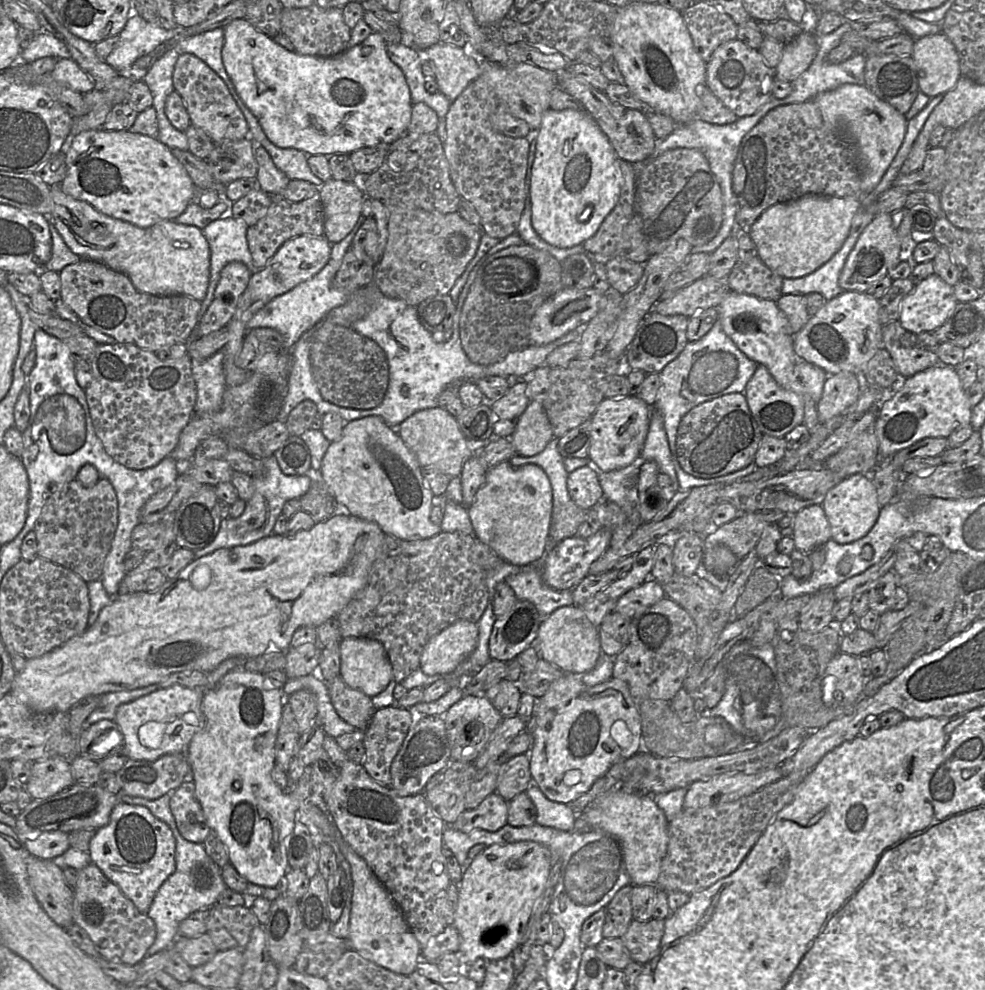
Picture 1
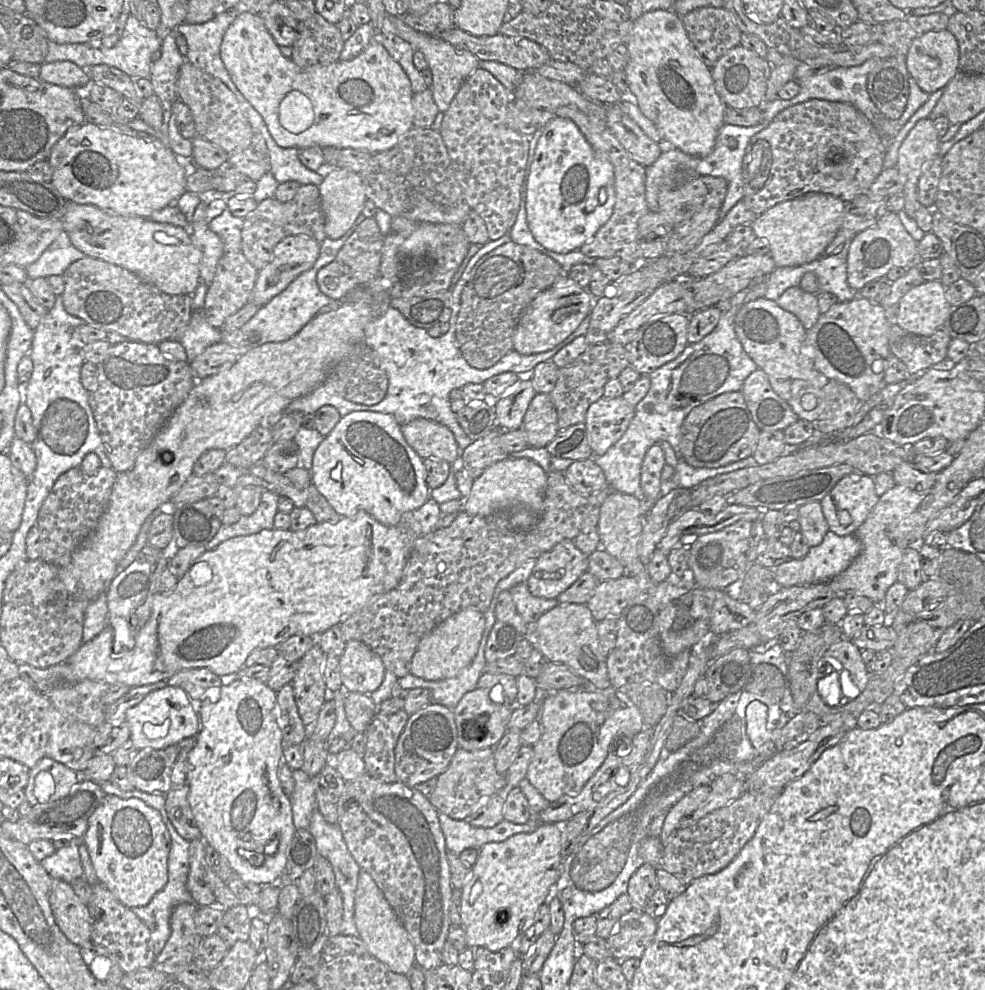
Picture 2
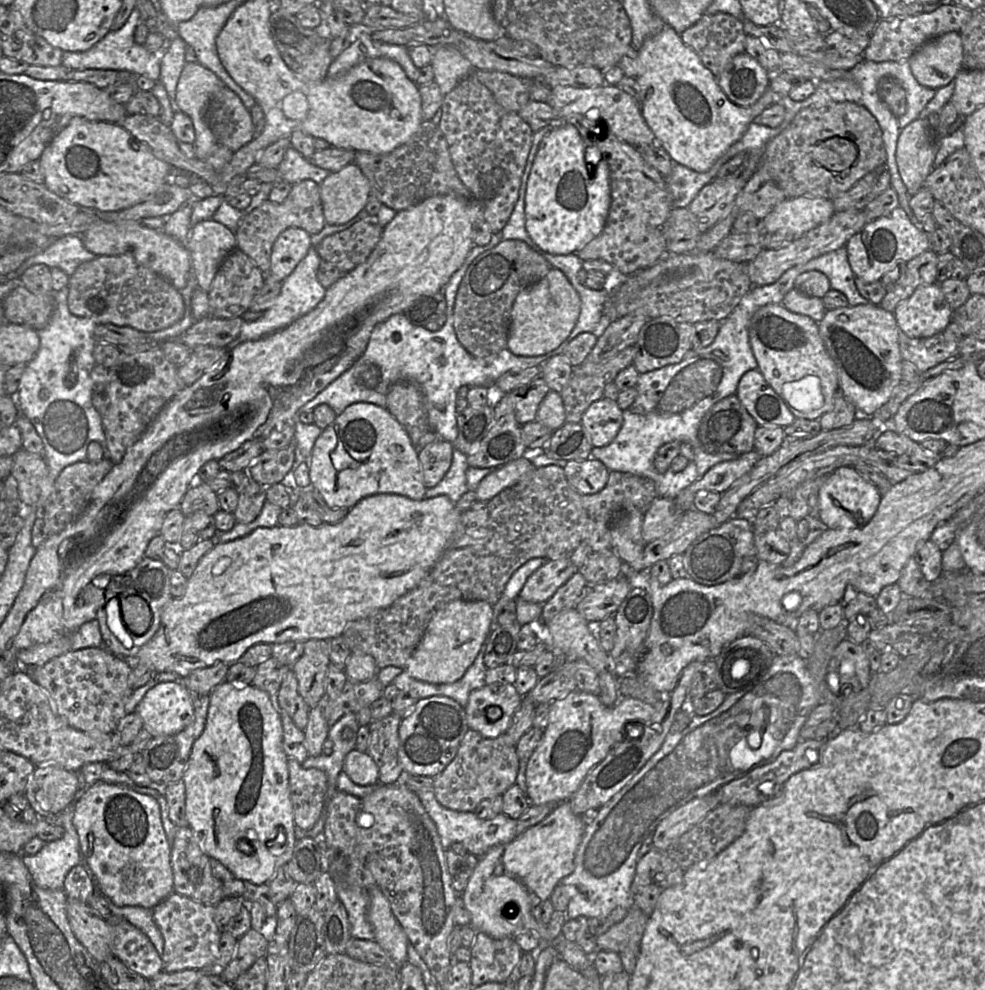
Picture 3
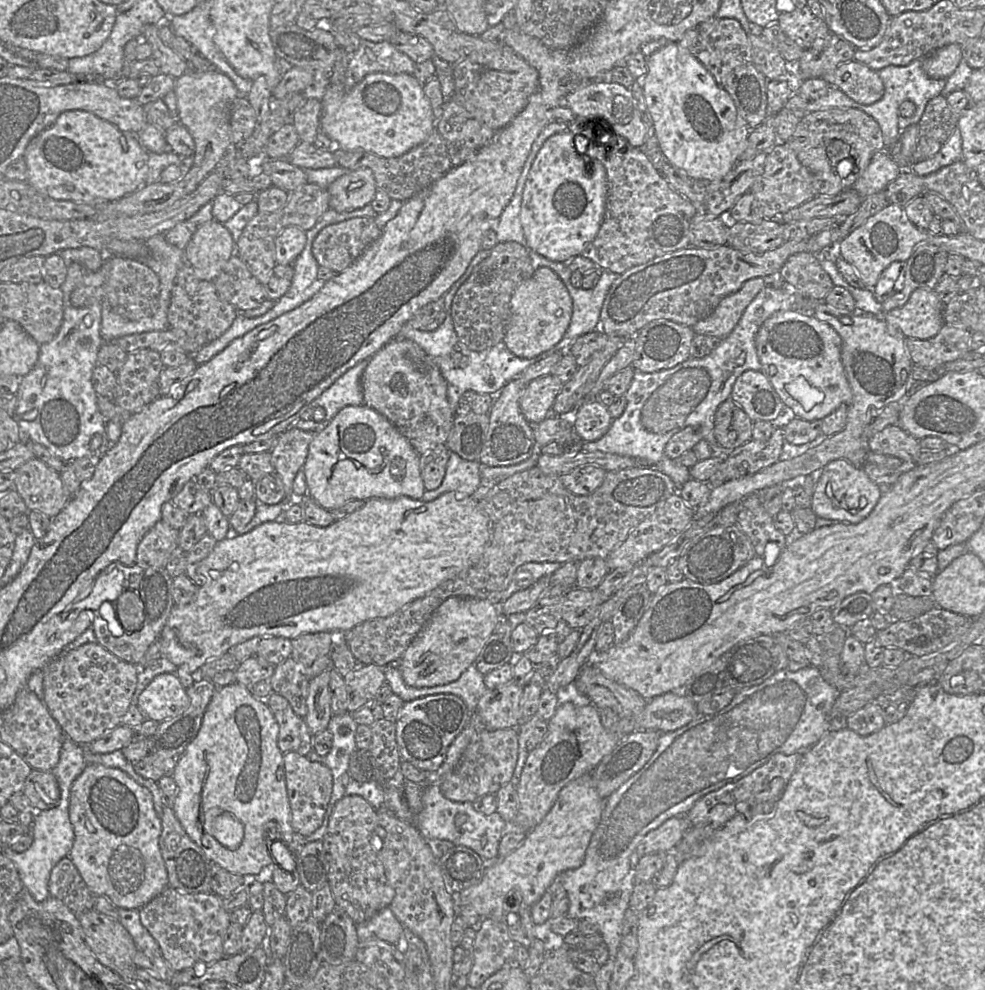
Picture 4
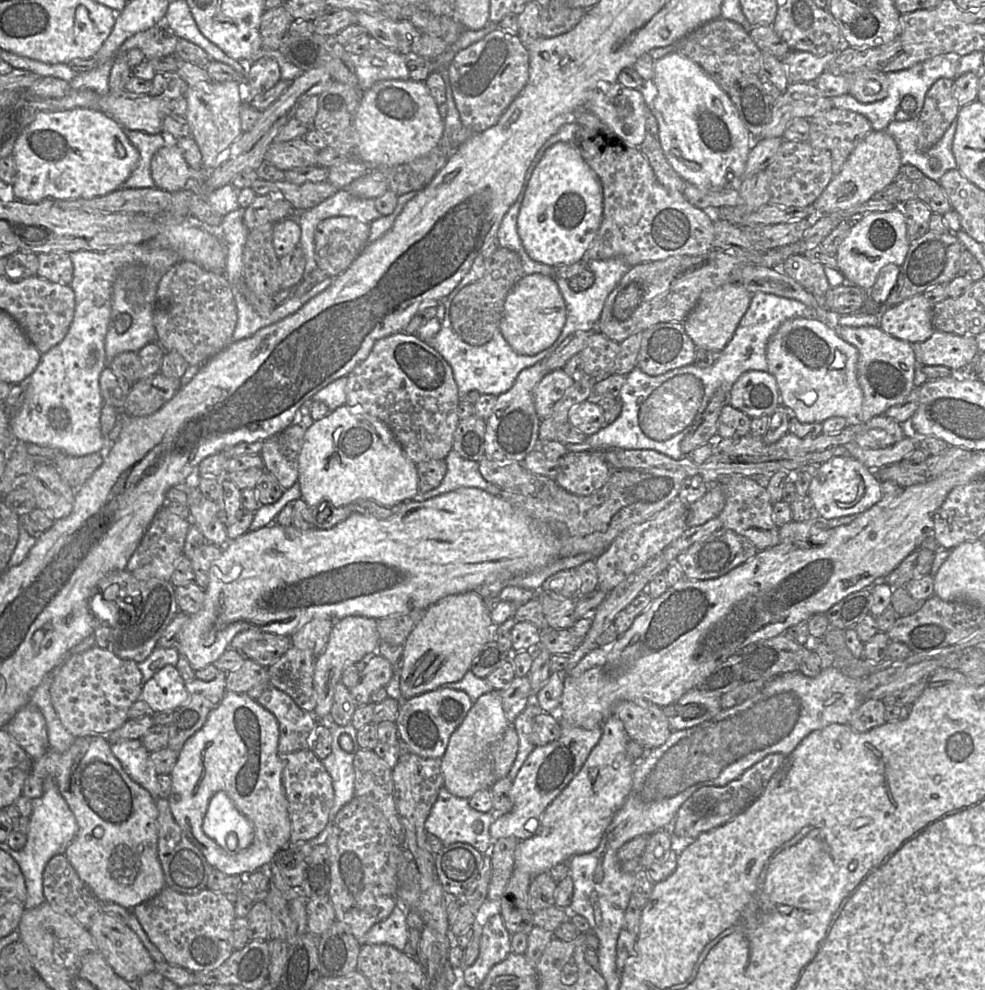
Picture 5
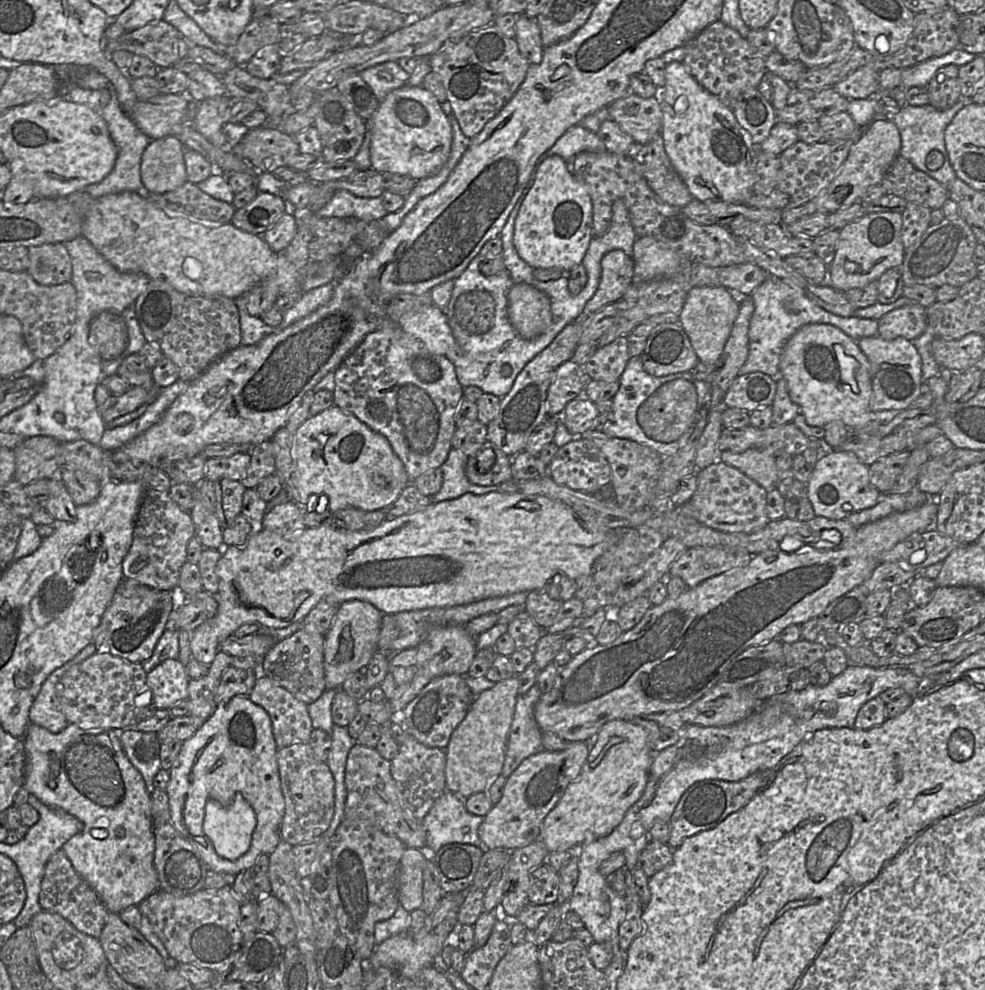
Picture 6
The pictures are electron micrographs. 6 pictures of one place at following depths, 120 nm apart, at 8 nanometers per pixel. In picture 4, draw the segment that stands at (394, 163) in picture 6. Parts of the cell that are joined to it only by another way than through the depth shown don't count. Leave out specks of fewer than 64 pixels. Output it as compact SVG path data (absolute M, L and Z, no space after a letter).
M370 73L353 88L346 92L342 89L343 86L331 86L322 97L320 132L343 150L364 150L383 158L399 157L425 142L435 130L433 108L425 96L423 84L414 75Z

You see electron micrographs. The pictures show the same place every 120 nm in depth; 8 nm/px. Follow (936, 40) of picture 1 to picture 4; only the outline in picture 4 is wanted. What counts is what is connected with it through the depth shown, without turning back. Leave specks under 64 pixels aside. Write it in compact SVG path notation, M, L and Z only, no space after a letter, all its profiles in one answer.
M956 43L946 45L923 57L923 70L933 79L948 79L963 58L962 46Z

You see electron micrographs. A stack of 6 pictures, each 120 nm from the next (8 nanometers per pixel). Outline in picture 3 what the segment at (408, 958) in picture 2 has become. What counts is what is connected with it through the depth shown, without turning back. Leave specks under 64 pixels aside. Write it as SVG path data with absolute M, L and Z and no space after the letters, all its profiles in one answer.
M377 885L368 888L370 905L368 920L371 923L375 941L387 952L397 966L408 961L409 939L394 916L388 899Z

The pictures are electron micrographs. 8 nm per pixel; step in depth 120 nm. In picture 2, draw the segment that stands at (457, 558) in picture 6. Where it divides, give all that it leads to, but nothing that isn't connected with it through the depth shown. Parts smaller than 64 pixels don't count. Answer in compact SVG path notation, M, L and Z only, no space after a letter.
M428 498L418 509L404 513L401 522L396 526L387 526L367 512L360 510L354 516L337 516L337 520L317 522L299 531L290 529L264 529L258 533L236 536L221 542L212 550L206 550L190 566L187 572L178 580L176 587L171 592L157 592L153 596L152 611L147 622L137 631L136 642L133 649L128 651L114 652L114 634L110 625L105 628L91 641L83 643L80 648L64 661L71 668L70 682L82 680L94 680L107 684L124 684L130 688L157 683L168 680L174 674L185 669L208 668L219 677L238 673L245 666L247 657L254 650L277 647L280 643L295 634L305 634L316 637L335 624L340 624L347 616L363 608L369 601L395 588L402 579L403 571L412 547L412 542L419 536L424 536L438 528L441 515L439 504Z

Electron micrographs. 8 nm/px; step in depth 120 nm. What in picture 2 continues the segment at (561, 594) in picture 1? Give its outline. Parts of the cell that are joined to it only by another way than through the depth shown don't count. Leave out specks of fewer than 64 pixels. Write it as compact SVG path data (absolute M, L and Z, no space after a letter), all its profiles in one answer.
M520 583L510 589L517 613L526 624L538 620L545 612L558 605L557 599L545 599L533 596L527 583Z

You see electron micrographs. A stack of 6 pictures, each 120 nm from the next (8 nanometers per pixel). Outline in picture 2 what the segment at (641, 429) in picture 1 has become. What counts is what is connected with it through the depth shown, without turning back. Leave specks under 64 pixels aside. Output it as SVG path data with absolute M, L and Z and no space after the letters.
M601 397L594 402L584 422L594 454L605 454L623 436L634 415L635 406L622 397Z

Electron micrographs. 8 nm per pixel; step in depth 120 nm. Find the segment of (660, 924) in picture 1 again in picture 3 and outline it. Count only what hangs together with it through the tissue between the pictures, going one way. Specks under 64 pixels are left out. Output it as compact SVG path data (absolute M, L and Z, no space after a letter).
M630 907L623 920L596 938L599 950L620 953L625 949L640 952L648 917L637 907Z

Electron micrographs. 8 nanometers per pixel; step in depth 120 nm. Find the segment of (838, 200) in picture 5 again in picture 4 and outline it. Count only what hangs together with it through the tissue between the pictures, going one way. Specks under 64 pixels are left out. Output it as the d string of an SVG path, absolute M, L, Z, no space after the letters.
M888 149L876 152L865 171L854 182L851 189L866 198L874 193L885 191L901 173L901 167Z

